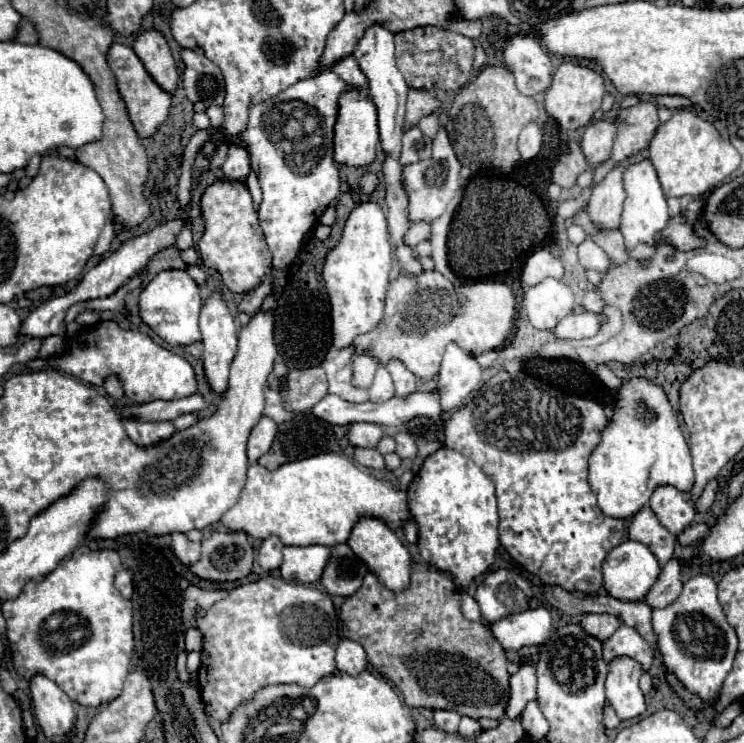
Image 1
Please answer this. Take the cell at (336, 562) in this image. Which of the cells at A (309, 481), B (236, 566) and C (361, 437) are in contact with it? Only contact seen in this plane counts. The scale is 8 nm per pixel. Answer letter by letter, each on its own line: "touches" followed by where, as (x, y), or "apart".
A: touches (337, 544)
B: apart
C: apart

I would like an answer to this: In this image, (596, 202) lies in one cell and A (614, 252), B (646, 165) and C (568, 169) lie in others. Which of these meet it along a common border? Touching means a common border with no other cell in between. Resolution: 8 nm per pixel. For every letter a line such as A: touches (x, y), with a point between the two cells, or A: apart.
A: touches (595, 225)
B: touches (624, 190)
C: apart

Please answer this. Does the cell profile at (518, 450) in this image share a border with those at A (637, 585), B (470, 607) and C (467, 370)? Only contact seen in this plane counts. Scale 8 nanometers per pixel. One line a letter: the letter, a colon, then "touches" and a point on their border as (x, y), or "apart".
A: touches (605, 557)
B: apart
C: touches (470, 396)

